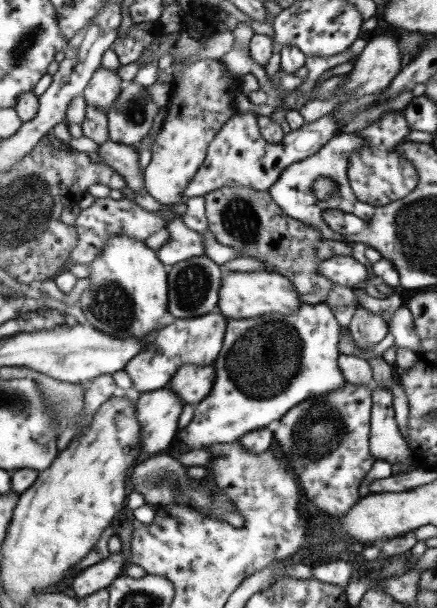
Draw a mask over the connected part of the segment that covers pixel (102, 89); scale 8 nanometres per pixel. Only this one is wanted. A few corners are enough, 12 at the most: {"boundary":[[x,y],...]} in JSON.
{"boundary":[[99,67],[82,93],[86,105],[106,114],[122,79]]}

